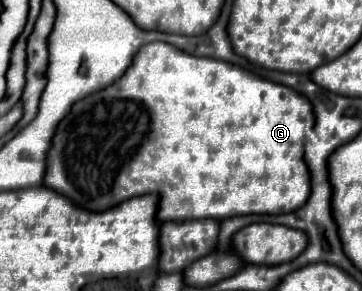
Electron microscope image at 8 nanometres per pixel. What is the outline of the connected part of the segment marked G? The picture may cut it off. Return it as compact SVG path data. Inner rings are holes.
M152 42L144 44L140 52L136 52L136 60L128 66L128 72L116 84L110 84L108 88L102 88L100 92L94 92L82 100L78 100L68 116L60 120L56 126L52 146L46 156L46 172L44 172L44 186L50 190L70 198L76 206L92 210L92 212L102 212L108 210L124 200L130 200L134 196L142 194L156 194L160 196L160 214L156 216L158 222L166 220L204 220L204 218L232 218L232 216L246 216L246 214L284 214L284 212L294 212L308 200L308 166L304 164L304 136L306 132L314 126L312 118L312 106L310 102L302 96L296 94L288 86L274 84L270 80L264 80L240 66L214 60L214 58L198 58L190 56L182 50L176 50L174 46L166 42Z

